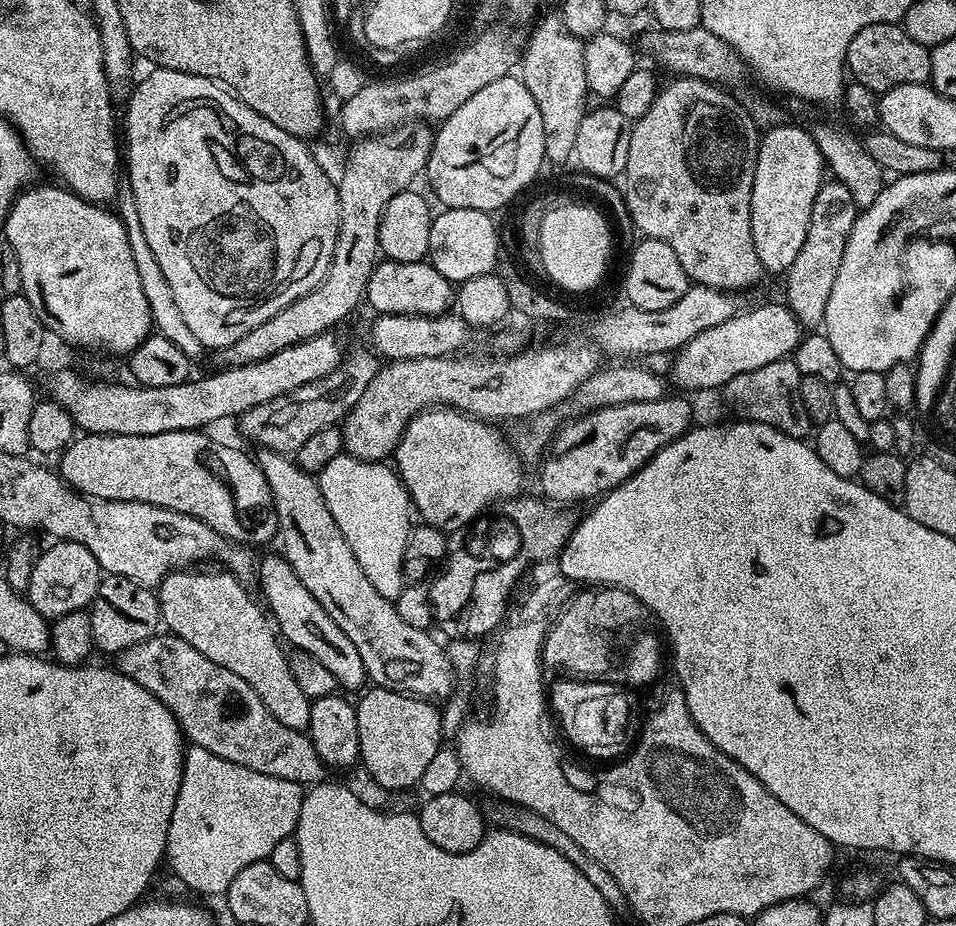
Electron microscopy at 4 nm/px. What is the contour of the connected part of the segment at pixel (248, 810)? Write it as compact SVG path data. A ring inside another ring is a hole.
M189 745L167 831L166 864L196 892L225 893L239 870L267 859L279 842L295 833L304 793L303 785L264 775Z

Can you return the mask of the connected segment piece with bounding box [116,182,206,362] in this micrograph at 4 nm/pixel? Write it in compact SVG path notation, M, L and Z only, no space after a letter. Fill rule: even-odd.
M122 182L117 188L116 212L120 220L127 228L127 236L130 238L131 252L134 254L135 266L138 267L138 276L141 279L143 293L146 294L147 304L150 306L153 327L159 335L169 338L170 342L178 346L186 354L190 362L196 362L203 354L206 354L205 346L192 333L190 326L183 320L179 312L178 302L175 301L174 290L167 282L162 268L158 264L154 252L150 250L150 244L143 233L142 222L139 221L138 206L134 202L133 188L126 182Z

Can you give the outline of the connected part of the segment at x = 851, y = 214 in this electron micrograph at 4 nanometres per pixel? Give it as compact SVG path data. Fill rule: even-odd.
M832 178L820 185L814 206L810 210L810 226L806 230L806 242L798 250L798 258L789 266L783 299L794 314L801 329L816 330L823 325L826 302L830 302L830 290L834 287L834 277L838 266L842 266L842 250L846 248L846 238L854 226L858 209L852 201L850 190Z

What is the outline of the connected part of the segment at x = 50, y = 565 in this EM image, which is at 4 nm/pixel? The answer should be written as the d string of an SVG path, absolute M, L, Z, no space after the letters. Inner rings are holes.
M56 540L49 548L41 551L30 574L29 588L26 593L29 602L46 618L55 618L62 614L70 614L87 609L96 597L96 591L102 579L102 570L86 550L73 540Z

